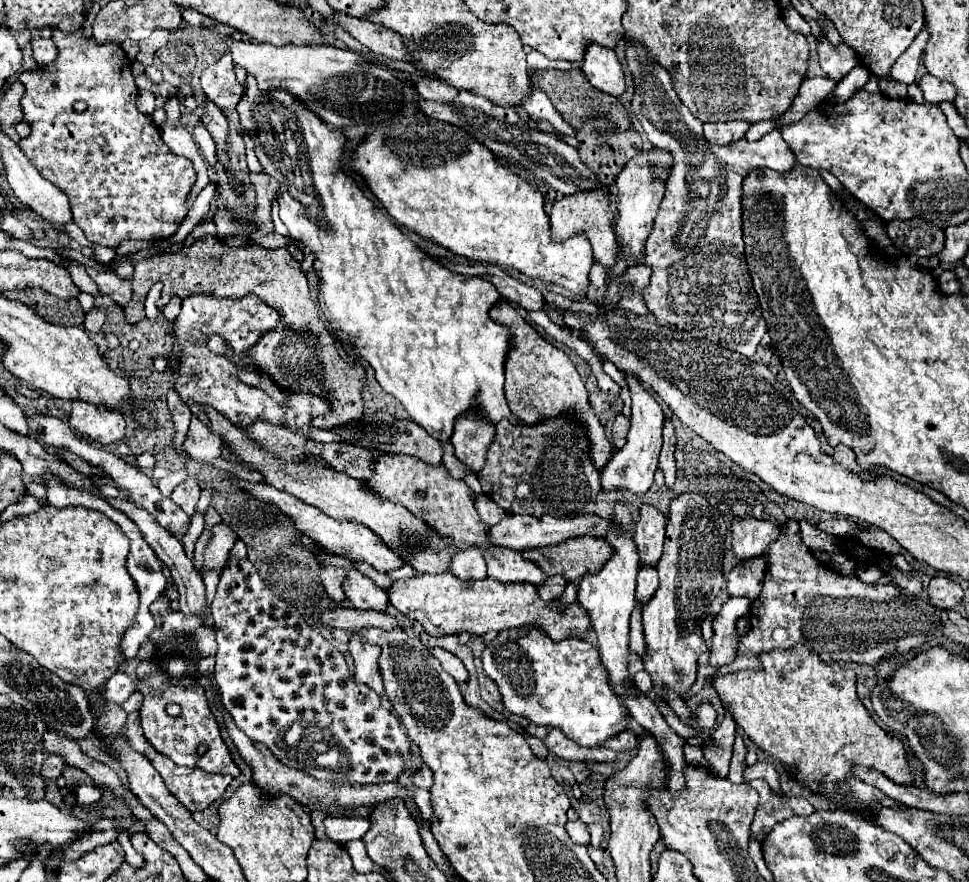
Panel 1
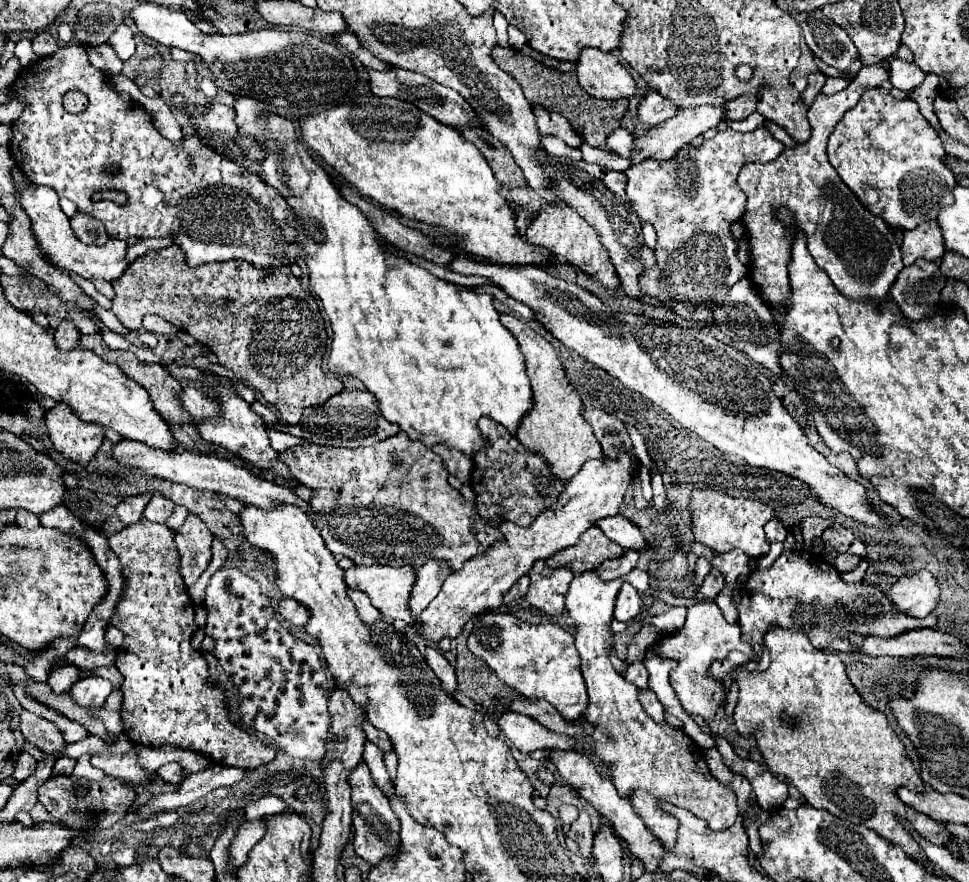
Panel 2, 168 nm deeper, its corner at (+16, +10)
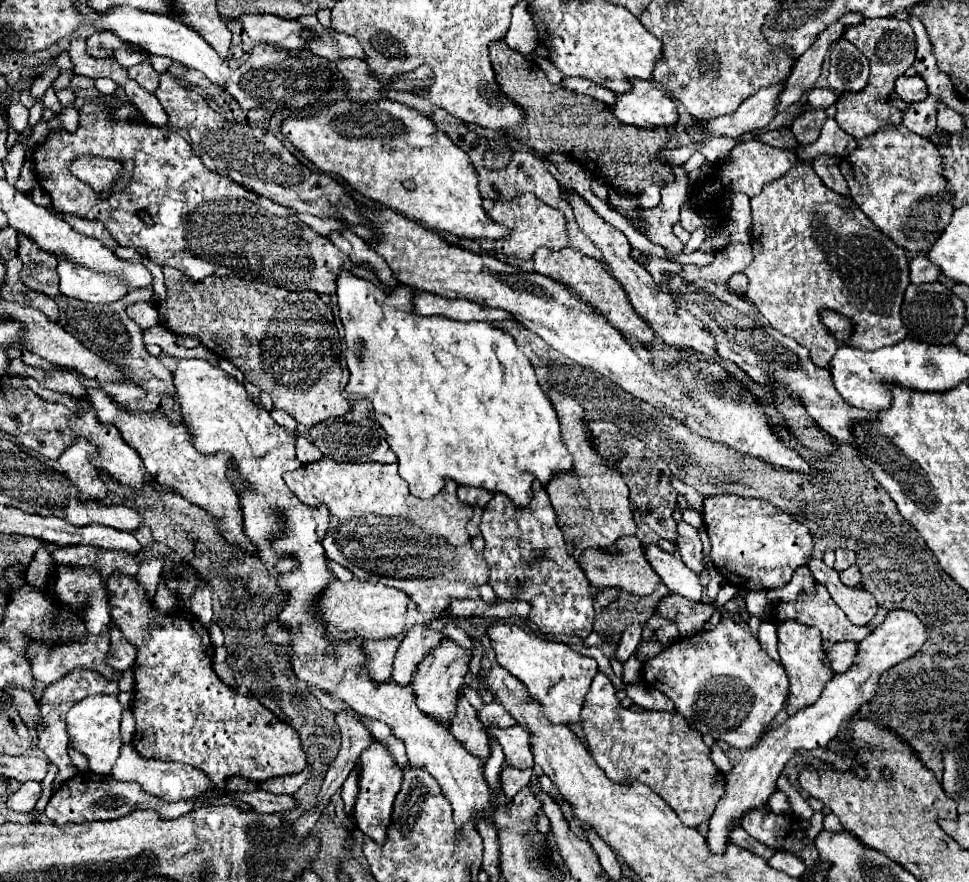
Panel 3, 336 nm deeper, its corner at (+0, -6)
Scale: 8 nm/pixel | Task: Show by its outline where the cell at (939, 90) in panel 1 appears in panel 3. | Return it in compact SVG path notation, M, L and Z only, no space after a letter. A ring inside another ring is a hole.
M900 76L894 90L904 102L922 102L928 96L926 82L920 76Z

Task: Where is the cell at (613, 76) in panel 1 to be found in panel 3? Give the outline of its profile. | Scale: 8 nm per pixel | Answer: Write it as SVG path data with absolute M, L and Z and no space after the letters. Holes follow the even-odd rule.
M632 80L632 90L618 94L614 116L638 128L676 126L678 110L672 98L652 82Z

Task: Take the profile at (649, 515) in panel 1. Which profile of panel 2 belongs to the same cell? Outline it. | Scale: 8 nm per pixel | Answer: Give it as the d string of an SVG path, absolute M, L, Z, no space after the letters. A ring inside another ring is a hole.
M628 548L628 550L624 550L624 556L622 556L622 558L604 560L604 562L596 568L596 572L598 572L604 580L622 578L622 576L626 576L626 574L636 566L638 558L640 558L640 554L638 554L636 550L632 550L632 548Z

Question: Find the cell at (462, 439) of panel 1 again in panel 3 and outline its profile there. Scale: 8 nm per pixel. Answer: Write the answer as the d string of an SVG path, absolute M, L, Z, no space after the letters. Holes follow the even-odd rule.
M458 488L458 498L468 504L468 506L480 506L480 508L486 508L486 504L490 502L492 494L482 490L482 488Z

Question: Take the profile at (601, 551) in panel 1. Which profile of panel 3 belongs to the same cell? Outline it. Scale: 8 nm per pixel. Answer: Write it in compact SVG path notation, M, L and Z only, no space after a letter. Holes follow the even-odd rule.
M624 536L618 540L618 548L620 548L618 554L608 554L602 550L592 550L592 548L588 552L584 552L584 572L590 580L590 584L596 588L606 588L606 586L620 588L620 590L626 590L636 596L652 594L660 584L660 576L648 564L648 560L644 556L644 544L636 536Z

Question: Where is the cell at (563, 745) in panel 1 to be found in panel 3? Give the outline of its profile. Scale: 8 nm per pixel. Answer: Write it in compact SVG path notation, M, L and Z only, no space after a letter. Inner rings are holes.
M488 726L486 734L488 738L492 738L502 746L508 766L520 770L534 766L534 756L530 750L530 734L522 726L508 726L508 728Z

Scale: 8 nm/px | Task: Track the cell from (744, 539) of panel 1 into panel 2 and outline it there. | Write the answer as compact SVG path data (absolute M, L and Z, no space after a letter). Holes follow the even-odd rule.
M704 488L704 490L692 492L690 508L694 514L696 542L702 542L704 546L708 546L720 554L730 552L732 548L738 548L752 558L762 556L770 550L770 544L762 530L762 526L774 516L770 506L766 506L758 500L752 500L752 498L732 498L728 494L720 494L716 490Z

